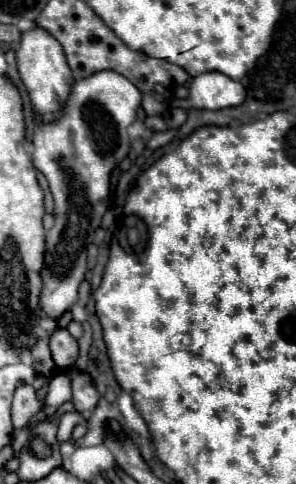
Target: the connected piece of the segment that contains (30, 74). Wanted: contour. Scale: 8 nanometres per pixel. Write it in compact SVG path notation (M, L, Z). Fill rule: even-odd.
M34 26L32 30L22 34L20 48L16 50L16 58L18 58L20 78L28 90L34 110L40 116L50 116L50 112L54 112L54 108L58 108L58 104L62 104L62 100L66 100L66 92L70 92L70 84L72 84L72 72L66 64L62 46L48 30Z

